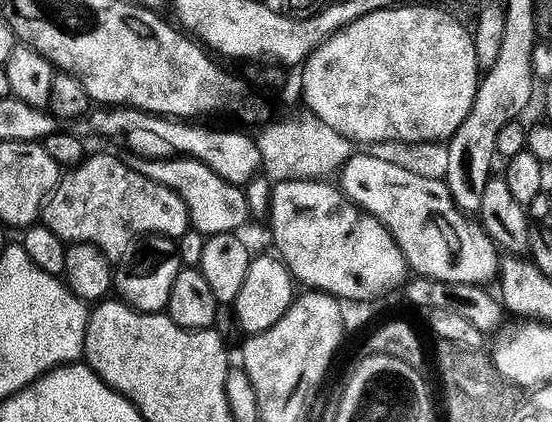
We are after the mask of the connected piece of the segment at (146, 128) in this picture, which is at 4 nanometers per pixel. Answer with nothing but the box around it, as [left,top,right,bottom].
[88,108,262,185]

